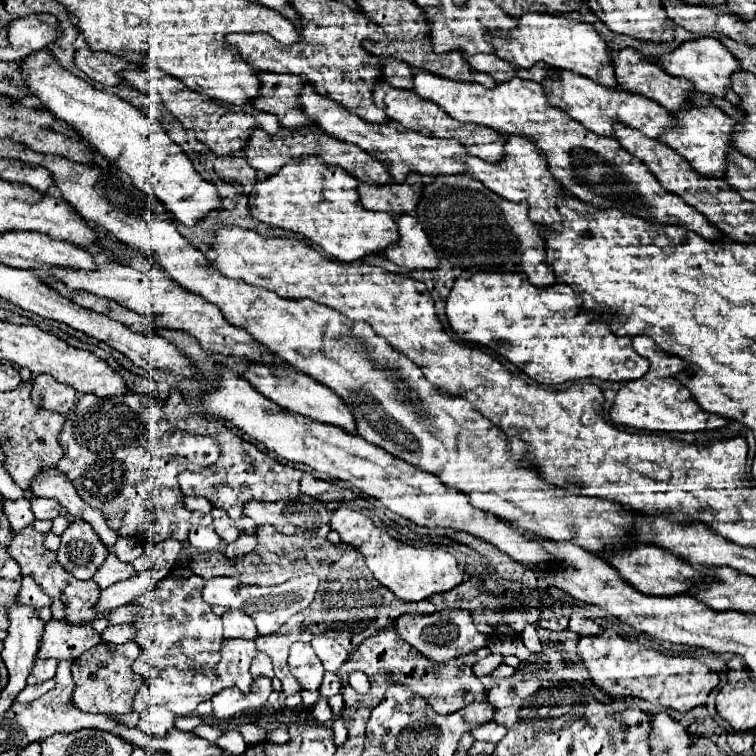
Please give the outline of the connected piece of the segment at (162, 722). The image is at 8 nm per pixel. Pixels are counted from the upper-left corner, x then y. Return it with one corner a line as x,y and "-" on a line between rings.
153,706
149,710
145,710
141,714
141,722
139,728
147,734
155,734
155,736
165,736
175,724
175,714
171,714
167,708
163,706

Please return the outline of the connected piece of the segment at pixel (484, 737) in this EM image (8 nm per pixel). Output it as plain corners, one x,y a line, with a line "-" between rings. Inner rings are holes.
493,720
491,722
485,722
483,726
479,726
479,728
473,730
473,738
475,740
479,740
479,742
493,742
493,744
497,744
503,738
503,734
507,734
503,730
503,726
499,726

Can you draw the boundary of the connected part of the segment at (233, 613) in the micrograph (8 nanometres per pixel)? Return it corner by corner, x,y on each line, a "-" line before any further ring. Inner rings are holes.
227,610
223,614
223,626
227,638
247,638
247,640
257,638
257,628
253,624
253,618
241,610

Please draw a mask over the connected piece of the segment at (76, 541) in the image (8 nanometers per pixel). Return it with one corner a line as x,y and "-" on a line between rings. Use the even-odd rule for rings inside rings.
73,520
61,534
57,562
75,578
91,580
97,568
107,558
107,548
95,534
93,526
85,520

